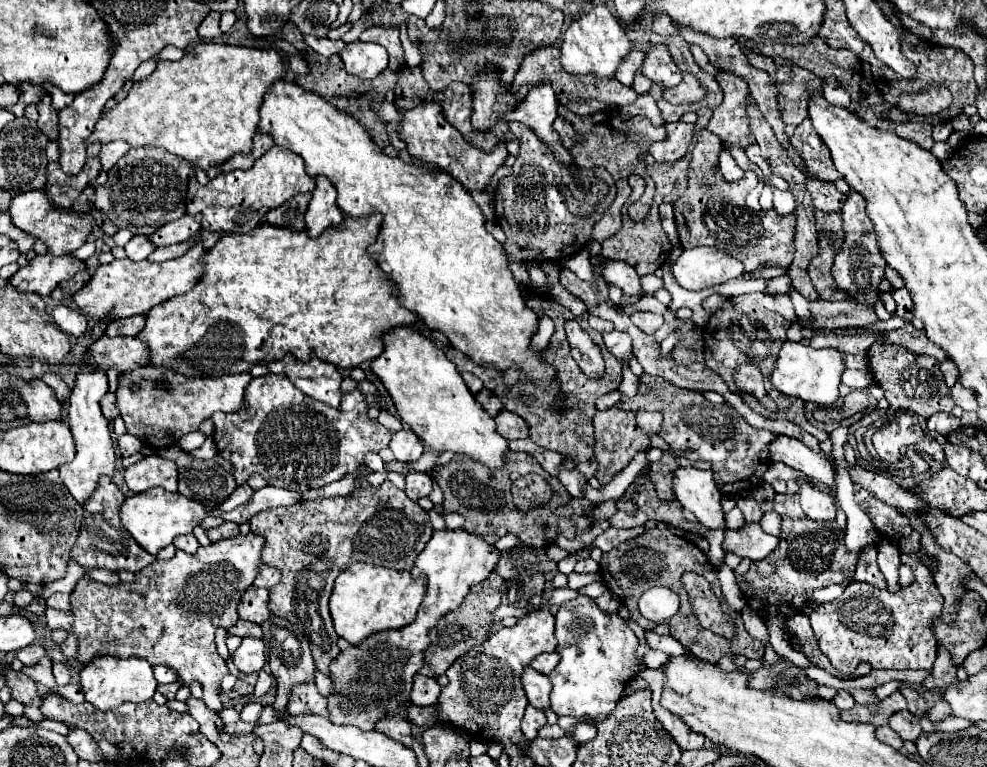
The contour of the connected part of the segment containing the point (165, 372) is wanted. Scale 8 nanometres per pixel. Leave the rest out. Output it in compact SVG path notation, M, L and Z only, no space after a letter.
M138 367L130 373L120 375L116 389L116 407L126 423L126 431L138 437L144 445L152 449L166 449L178 445L180 437L198 431L202 421L210 419L216 411L236 413L244 407L246 385L250 383L250 373L224 375L224 377L184 377L174 375L166 367Z

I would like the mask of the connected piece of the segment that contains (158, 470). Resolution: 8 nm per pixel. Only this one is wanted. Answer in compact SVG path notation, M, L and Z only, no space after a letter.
M150 455L144 457L140 463L128 467L124 471L124 481L132 493L142 493L150 487L162 487L174 493L178 483L178 469L174 461Z

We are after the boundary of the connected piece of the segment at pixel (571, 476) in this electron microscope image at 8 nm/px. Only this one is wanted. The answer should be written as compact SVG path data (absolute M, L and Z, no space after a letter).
M560 467L560 483L566 487L570 497L582 499L584 497L582 487L588 483L588 479L580 471L566 471L566 469Z

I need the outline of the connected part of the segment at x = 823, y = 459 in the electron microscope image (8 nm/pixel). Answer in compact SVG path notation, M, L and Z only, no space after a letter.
M778 435L776 441L770 443L770 459L790 465L792 469L804 473L806 477L818 483L824 483L826 487L832 489L832 493L836 493L836 471L830 459L822 453L808 449L798 439Z

